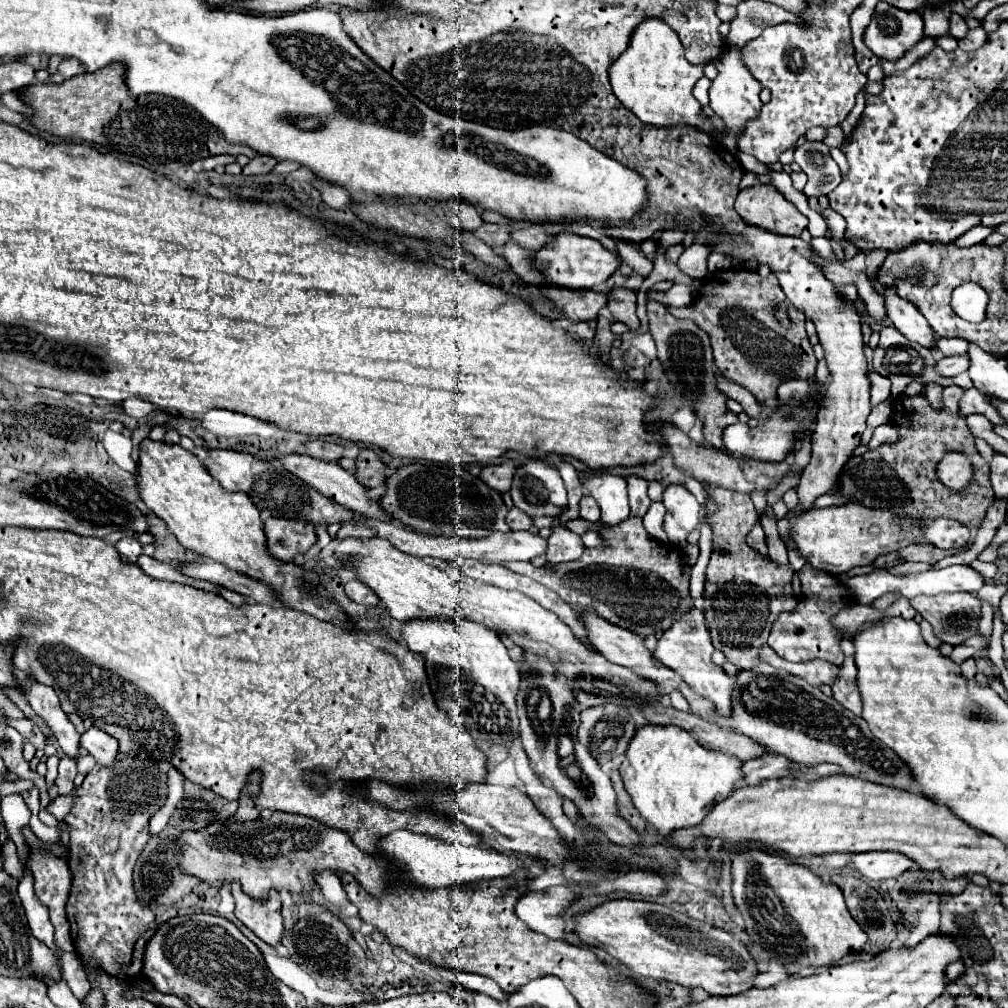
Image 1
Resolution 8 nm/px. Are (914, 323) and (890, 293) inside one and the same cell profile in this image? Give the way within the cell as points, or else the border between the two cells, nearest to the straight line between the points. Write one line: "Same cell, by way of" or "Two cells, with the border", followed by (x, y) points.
Same cell, by way of (899, 319)

